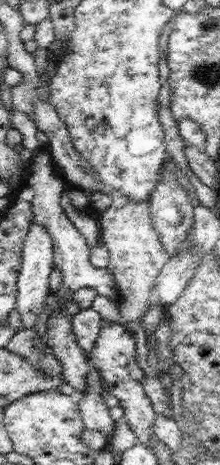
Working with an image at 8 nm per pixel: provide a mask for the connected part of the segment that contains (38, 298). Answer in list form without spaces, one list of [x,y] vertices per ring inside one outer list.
[[[32,220],[23,244],[23,259],[18,279],[19,293],[16,308],[21,313],[21,320],[23,326],[26,328],[35,326],[37,315],[44,308],[42,304],[44,304],[44,297],[49,290],[48,276],[50,276],[55,262],[53,258],[53,238],[48,227],[41,222]]]

